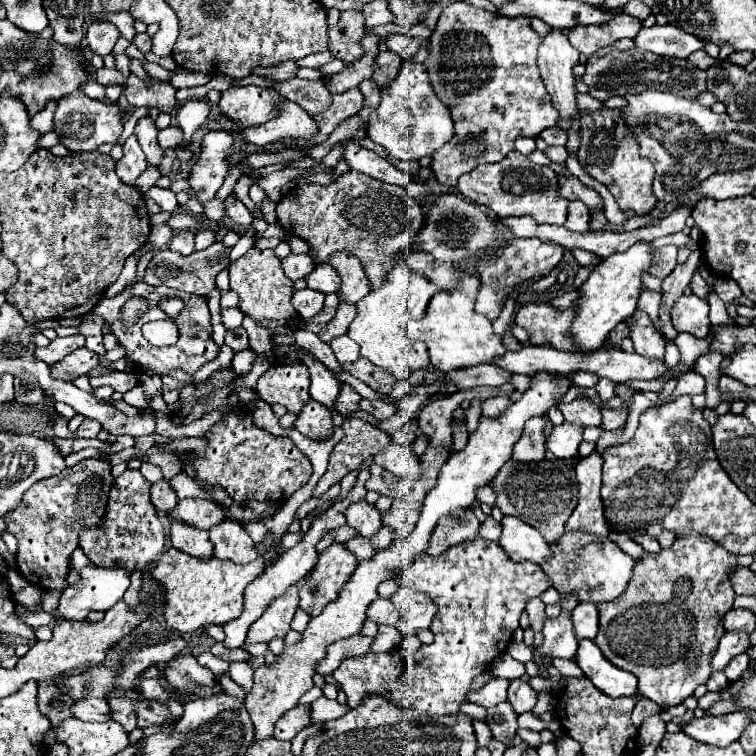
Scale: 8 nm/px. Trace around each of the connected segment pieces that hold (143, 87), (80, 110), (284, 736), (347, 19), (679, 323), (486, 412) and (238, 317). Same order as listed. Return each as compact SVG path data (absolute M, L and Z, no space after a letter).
M130 75L126 87L126 97L132 107L156 107L158 111L166 113L174 111L176 87L172 87L170 81L150 77L150 83L146 83L144 79Z
M82 91L64 95L58 99L58 109L54 113L54 131L62 135L60 143L68 147L72 153L96 151L102 143L116 143L122 133L120 111L116 105L106 105L102 101L90 99Z
M296 705L286 711L274 729L274 737L282 741L290 741L298 731L312 723L312 707L310 705Z
M342 11L340 21L334 29L330 29L328 49L336 53L346 65L358 59L364 51L360 47L360 39L364 37L364 17L360 11Z
M682 295L672 307L672 323L678 331L692 333L694 337L706 337L710 331L708 303L696 295Z
M492 397L492 399L486 399L486 401L482 401L480 417L498 419L510 405L512 405L512 399L510 397Z
M224 309L222 311L222 323L229 330L236 329L242 325L242 313L238 309Z

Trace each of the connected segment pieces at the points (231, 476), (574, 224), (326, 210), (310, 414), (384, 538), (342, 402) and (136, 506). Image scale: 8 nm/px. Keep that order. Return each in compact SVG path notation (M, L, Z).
M230 411L222 419L222 423L218 423L216 427L210 429L208 439L210 439L210 443L208 443L208 449L206 449L206 457L196 457L198 479L202 479L206 483L220 483L230 493L230 497L238 503L242 503L246 497L258 499L258 501L270 501L270 503L280 501L282 503L294 491L298 491L302 485L306 485L310 475L312 475L312 465L310 465L308 457L296 449L292 439L290 437L276 437L276 435L256 427L252 423L252 415L248 411L242 411L242 413L232 413Z
M572 201L568 205L568 219L564 227L576 233L588 233L590 231L590 209L584 203Z
M346 171L330 185L296 185L276 205L276 215L290 235L308 241L320 263L326 263L334 251L350 251L360 257L372 289L384 281L390 263L412 243L424 221L422 207L402 187L386 185L358 171Z
M310 399L310 403L304 405L302 413L296 419L296 429L310 437L316 443L324 443L332 439L334 435L334 423L332 423L332 413L322 407L318 401Z
M382 527L382 529L370 539L370 543L372 543L372 547L374 547L376 551L390 547L392 541L394 541L394 531L390 531L390 527Z
M342 385L340 387L340 395L338 395L338 401L336 401L336 409L344 415L352 415L358 411L358 403L360 403L360 395L350 387L350 385Z
M126 469L114 479L102 525L96 529L84 529L80 533L80 547L96 565L122 567L128 573L144 573L164 551L164 541L166 537L162 523L156 515L156 507L150 501L150 483L142 479L138 469Z

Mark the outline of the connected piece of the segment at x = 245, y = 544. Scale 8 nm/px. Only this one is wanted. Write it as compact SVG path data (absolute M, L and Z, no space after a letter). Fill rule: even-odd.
M234 519L210 527L210 541L214 543L214 555L220 559L232 559L236 563L250 563L256 559L254 541L246 533L244 525Z

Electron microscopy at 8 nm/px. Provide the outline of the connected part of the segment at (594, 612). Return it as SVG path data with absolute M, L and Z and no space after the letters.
M578 603L572 611L572 623L578 639L594 639L598 633L598 603Z

